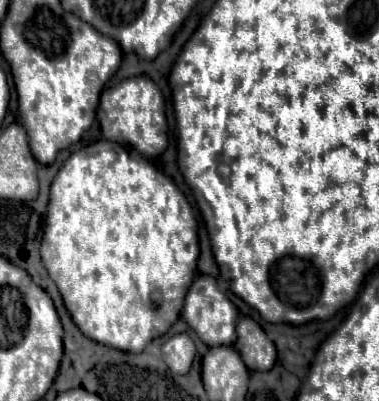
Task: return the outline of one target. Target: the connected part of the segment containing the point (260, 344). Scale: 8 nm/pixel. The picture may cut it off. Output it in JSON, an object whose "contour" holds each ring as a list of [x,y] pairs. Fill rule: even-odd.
{"contour":[[[243,316],[237,322],[237,342],[243,362],[249,370],[271,370],[275,364],[275,344],[267,338],[263,328],[249,316]]]}

